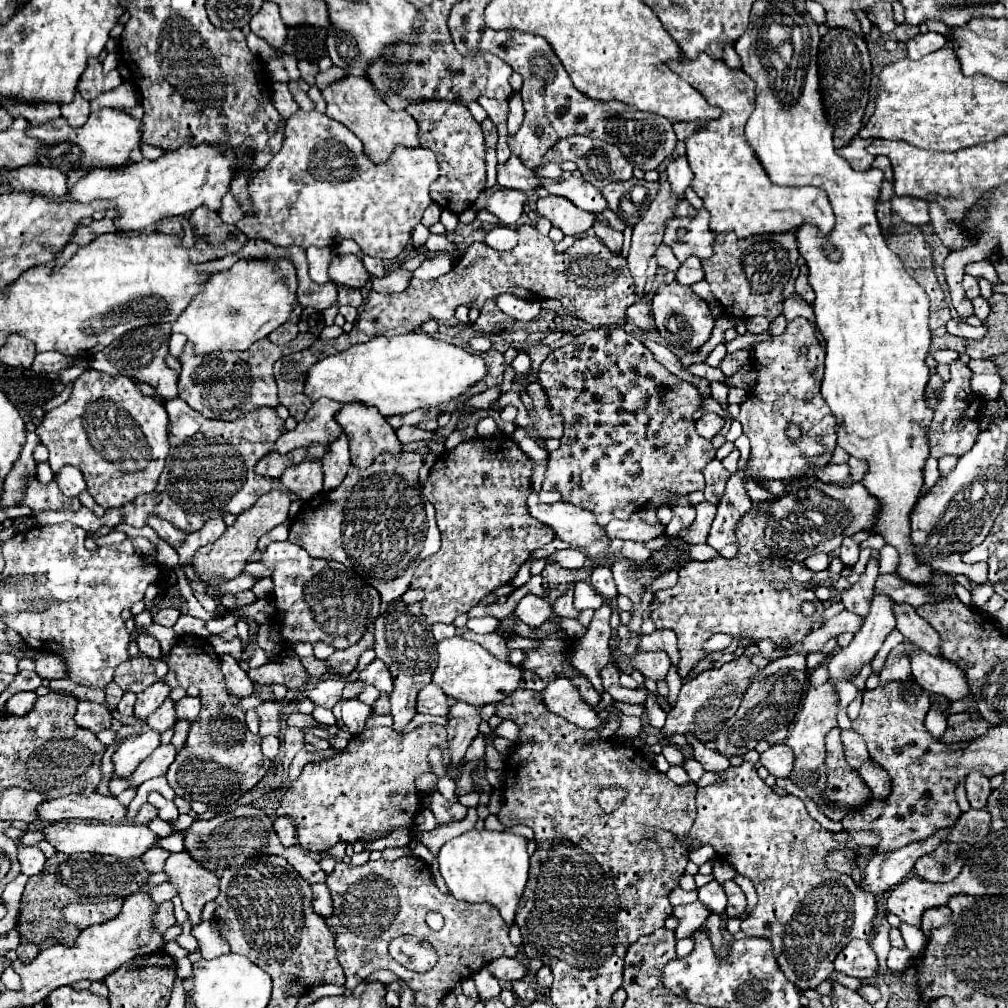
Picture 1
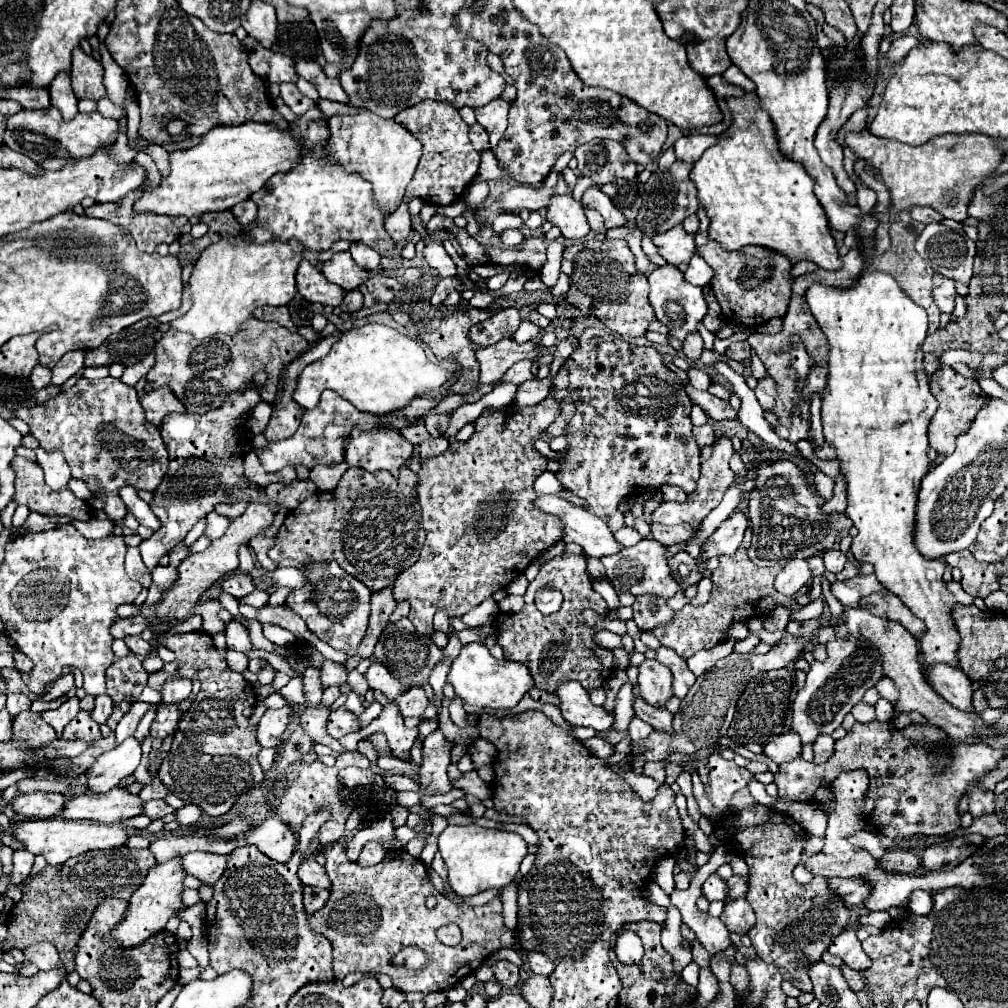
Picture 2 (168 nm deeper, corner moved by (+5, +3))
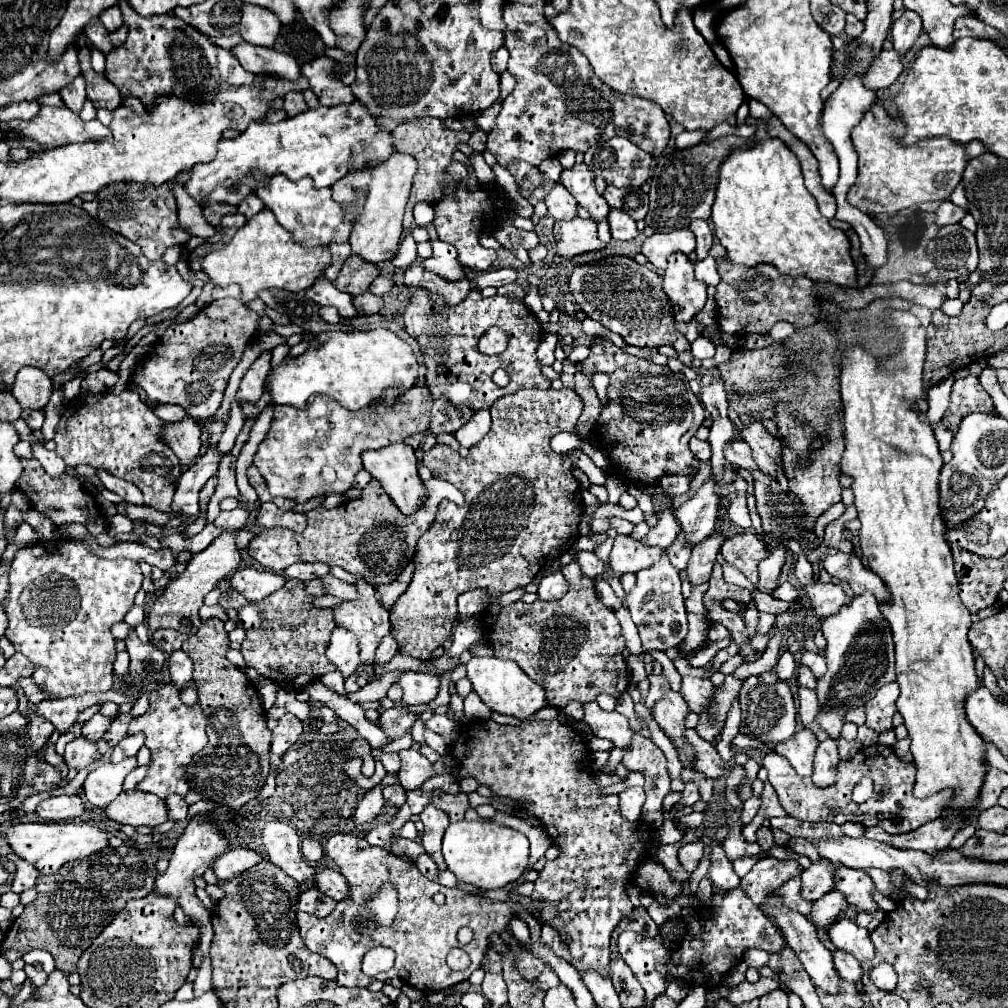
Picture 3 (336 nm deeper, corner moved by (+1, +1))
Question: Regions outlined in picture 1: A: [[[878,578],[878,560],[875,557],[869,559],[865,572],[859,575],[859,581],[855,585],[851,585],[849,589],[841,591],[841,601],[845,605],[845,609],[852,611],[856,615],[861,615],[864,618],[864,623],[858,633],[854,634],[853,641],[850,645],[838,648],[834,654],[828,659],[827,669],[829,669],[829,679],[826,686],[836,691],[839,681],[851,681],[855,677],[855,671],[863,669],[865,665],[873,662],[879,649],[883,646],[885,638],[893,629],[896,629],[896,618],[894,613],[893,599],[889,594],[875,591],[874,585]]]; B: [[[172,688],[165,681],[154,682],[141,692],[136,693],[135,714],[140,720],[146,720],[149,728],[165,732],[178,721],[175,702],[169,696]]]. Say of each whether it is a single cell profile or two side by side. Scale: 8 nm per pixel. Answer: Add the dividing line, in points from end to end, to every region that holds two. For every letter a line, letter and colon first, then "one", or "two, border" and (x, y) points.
A: two, border (875, 591), (869, 600), (869, 609), (864, 618)
B: two, border (168, 696), (157, 708), (146, 719)

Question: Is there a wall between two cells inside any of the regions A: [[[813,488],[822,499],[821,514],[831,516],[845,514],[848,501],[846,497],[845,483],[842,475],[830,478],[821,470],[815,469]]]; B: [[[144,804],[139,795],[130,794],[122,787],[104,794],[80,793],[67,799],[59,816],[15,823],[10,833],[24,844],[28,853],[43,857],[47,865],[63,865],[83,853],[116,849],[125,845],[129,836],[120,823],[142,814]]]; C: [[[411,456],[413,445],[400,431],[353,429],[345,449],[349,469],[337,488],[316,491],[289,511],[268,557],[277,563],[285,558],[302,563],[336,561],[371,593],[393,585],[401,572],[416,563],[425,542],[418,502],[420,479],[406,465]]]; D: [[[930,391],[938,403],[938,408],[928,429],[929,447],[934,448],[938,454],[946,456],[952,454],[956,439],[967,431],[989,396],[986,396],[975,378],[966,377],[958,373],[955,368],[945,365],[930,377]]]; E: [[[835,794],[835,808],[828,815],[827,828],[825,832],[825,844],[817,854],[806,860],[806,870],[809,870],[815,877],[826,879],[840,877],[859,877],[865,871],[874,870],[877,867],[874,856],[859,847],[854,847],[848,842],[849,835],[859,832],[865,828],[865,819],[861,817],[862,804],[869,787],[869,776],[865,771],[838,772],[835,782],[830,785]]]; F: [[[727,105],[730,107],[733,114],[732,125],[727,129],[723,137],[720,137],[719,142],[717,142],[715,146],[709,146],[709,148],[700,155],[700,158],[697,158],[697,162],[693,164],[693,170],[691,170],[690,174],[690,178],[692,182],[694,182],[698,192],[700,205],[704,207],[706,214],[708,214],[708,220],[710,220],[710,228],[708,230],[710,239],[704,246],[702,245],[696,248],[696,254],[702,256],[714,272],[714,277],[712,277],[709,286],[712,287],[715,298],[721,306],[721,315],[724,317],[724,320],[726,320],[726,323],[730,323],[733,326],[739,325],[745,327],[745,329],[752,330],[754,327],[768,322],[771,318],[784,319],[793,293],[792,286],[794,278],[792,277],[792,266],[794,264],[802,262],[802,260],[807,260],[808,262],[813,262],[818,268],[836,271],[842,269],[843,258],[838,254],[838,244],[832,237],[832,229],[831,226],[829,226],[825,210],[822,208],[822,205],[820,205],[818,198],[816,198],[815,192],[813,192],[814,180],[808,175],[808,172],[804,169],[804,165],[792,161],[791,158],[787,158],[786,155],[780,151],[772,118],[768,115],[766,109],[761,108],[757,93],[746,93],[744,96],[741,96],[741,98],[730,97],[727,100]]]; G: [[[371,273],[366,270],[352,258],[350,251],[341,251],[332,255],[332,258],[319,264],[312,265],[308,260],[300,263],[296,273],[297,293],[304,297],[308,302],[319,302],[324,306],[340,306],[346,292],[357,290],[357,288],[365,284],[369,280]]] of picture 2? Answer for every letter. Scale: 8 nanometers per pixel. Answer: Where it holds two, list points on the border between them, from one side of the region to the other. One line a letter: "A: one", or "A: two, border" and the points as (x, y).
A: two, border (835, 478), (831, 498), (822, 502)
B: two, border (58, 816), (67, 819), (84, 819), (98, 823), (119, 824)
C: two, border (405, 465), (399, 470), (397, 477), (393, 477), (385, 469), (349, 467)
D: one
E: one
F: two, border (710, 239), (729, 250), (737, 250), (749, 244), (761, 245), (781, 253), (793, 264)
G: two, border (319, 265), (321, 272), (345, 292)

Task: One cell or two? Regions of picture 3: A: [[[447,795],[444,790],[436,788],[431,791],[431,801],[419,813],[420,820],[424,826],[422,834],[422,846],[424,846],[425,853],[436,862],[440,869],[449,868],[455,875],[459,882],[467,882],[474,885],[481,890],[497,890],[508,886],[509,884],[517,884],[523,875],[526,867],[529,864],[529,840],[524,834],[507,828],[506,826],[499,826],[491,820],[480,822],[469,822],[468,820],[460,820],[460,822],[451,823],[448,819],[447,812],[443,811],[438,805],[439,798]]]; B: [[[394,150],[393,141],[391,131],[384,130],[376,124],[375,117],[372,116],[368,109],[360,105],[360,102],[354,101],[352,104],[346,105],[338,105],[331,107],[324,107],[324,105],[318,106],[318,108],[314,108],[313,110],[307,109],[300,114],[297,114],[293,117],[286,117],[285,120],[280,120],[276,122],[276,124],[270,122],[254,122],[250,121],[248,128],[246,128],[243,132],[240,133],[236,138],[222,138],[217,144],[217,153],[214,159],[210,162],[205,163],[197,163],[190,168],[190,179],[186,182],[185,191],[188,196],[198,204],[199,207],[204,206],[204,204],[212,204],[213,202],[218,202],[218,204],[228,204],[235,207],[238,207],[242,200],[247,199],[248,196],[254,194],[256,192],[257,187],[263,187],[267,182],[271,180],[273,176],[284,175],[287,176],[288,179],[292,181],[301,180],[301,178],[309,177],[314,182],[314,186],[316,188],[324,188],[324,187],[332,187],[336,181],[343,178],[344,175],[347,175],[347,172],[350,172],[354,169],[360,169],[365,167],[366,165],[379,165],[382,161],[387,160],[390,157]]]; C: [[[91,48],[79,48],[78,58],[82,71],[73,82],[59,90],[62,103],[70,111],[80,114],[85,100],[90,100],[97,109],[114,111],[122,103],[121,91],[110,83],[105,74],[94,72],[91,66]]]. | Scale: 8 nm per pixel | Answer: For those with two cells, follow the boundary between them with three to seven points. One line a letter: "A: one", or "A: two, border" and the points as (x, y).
A: two, border (450, 822), (442, 834), (440, 848), (443, 862), (446, 866)
B: one
C: two, border (80, 75), (85, 82), (87, 99)

